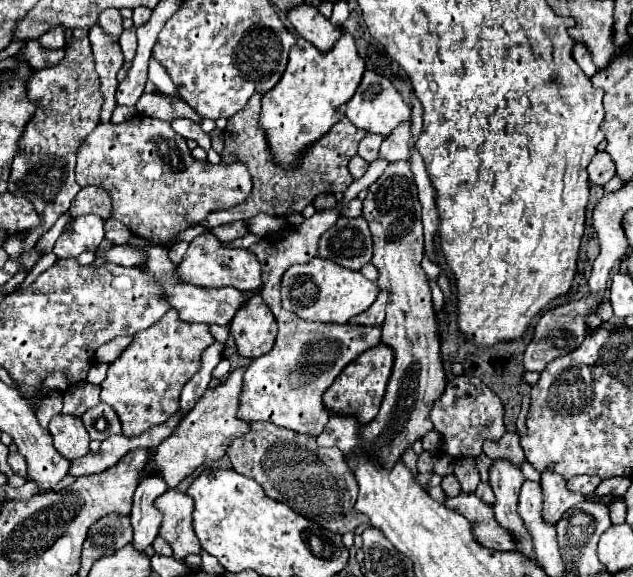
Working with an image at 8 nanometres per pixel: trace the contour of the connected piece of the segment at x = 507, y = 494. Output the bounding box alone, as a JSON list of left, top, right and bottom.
[490,460,534,560]

